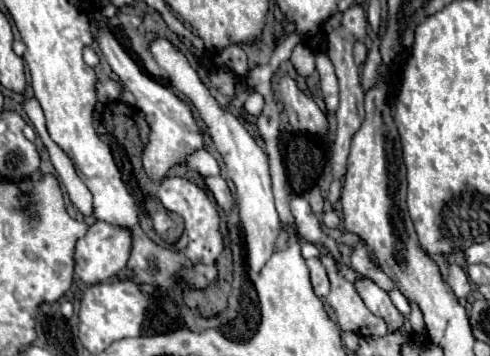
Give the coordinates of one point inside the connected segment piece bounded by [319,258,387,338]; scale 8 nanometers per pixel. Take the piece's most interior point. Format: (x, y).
(353, 315)

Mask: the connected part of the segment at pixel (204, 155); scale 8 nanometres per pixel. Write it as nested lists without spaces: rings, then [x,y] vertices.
[[[201,150],[201,152],[195,152],[193,156],[189,156],[187,166],[191,166],[193,170],[199,170],[203,176],[219,176],[221,174],[217,160],[207,150]]]

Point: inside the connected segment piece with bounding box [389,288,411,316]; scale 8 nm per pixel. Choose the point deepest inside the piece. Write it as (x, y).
(399, 300)

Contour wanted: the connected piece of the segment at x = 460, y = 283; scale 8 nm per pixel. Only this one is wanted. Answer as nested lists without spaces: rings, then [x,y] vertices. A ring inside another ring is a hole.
[[[449,266],[447,270],[447,282],[451,284],[457,298],[467,298],[471,294],[471,284],[467,274],[459,266]]]

